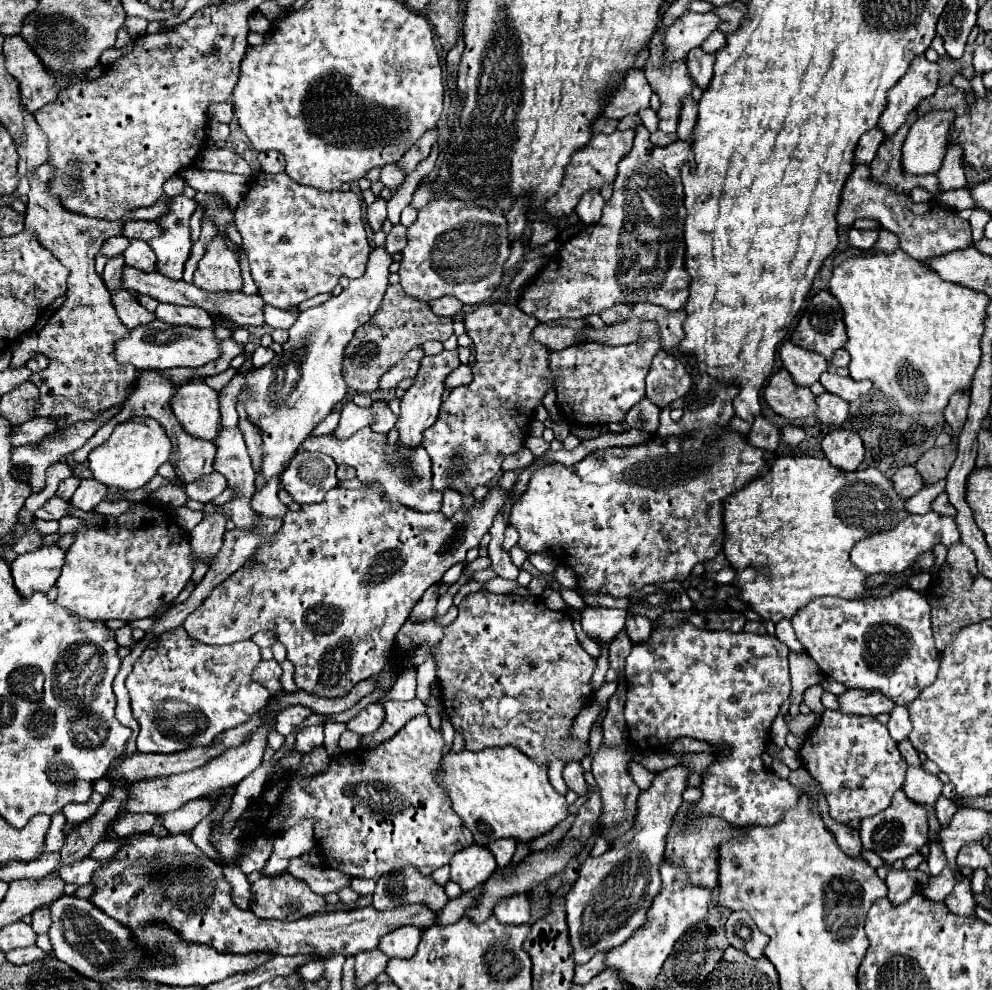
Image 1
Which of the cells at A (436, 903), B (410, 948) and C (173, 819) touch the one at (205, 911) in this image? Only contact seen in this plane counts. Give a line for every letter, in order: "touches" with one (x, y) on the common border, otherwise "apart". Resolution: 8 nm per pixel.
A: touches (403, 905)
B: touches (396, 928)
C: touches (179, 833)

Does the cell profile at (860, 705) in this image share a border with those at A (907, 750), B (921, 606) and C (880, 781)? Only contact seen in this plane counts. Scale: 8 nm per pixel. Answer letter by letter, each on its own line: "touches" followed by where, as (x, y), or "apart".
A: apart
B: touches (875, 690)
C: touches (854, 714)

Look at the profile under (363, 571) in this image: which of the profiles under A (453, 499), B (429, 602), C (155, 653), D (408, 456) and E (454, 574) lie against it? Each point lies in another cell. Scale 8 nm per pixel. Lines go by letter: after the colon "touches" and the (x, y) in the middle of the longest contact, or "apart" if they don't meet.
A: touches (449, 517)
B: touches (421, 597)
C: touches (209, 643)
D: touches (399, 503)
E: touches (451, 567)

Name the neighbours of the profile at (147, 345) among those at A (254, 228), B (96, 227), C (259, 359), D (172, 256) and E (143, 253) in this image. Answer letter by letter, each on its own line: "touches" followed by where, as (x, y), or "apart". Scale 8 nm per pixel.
A: apart
B: touches (119, 361)
C: apart
D: apart
E: apart

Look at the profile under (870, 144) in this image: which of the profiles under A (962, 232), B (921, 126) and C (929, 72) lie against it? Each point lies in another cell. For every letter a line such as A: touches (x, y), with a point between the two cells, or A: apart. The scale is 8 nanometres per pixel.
A: touches (861, 163)
B: apart
C: touches (881, 131)

